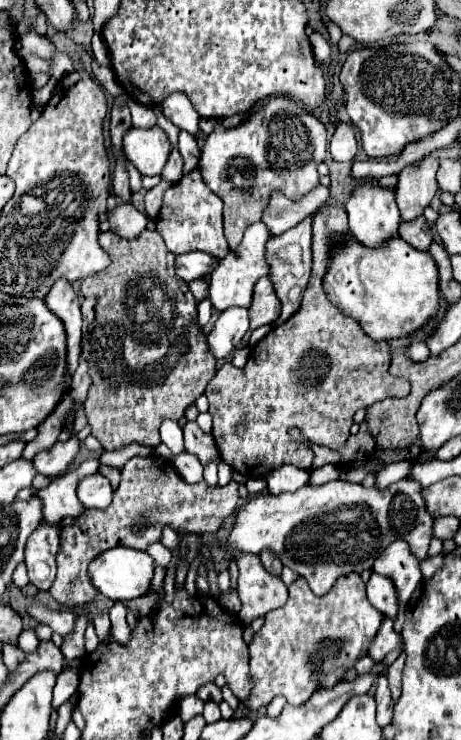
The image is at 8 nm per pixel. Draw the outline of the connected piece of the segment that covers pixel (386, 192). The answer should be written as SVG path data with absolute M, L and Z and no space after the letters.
M363 185L357 187L351 195L351 199L345 203L347 215L349 215L349 229L353 237L371 249L383 247L389 239L399 235L399 225L401 225L401 215L395 203L393 189L383 189L379 185Z

